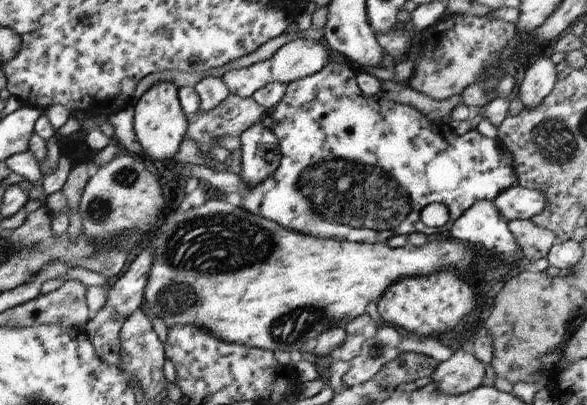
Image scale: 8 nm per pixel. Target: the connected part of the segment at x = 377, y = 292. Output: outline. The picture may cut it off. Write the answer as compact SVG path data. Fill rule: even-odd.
M207 200L185 212L170 210L150 236L150 241L154 262L144 289L145 308L141 311L147 312L152 319L164 320L169 330L177 325L192 325L227 343L272 352L289 351L296 357L304 342L338 323L346 326L347 320L365 313L368 302L379 299L394 281L424 276L444 268L466 270L473 257L468 247L454 239L428 241L421 247L406 244L395 249L386 243L317 239L281 227L223 200Z

